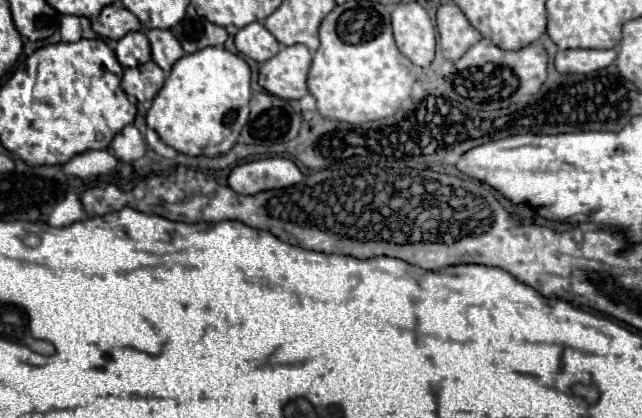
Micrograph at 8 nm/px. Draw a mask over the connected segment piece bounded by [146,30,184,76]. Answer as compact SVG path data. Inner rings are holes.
M148 30L146 36L148 36L150 46L152 46L152 60L168 76L174 62L184 56L180 42L176 42L176 36L170 30Z

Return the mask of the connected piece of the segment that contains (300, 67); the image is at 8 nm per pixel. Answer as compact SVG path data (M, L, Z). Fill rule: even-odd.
M304 44L282 48L274 58L260 66L258 84L284 100L300 100L308 94L306 78L312 54Z

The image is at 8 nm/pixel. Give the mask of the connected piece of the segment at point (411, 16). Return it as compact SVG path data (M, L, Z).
M400 2L392 10L392 28L398 50L416 66L430 66L436 50L436 32L428 12L416 2Z

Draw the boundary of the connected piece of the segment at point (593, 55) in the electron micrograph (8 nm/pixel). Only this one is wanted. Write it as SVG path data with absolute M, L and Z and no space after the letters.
M560 50L554 66L560 74L590 74L608 68L616 60L616 50Z

